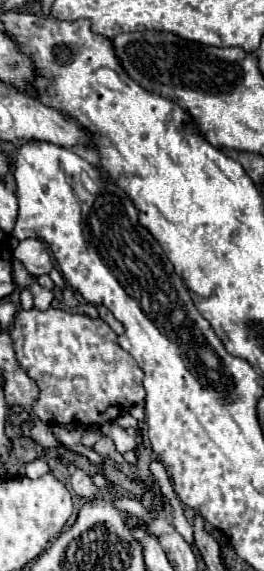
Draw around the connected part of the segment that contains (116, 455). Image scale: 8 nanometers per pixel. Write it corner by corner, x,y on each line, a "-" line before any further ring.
104,436
104,438
96,444
96,452
98,452
102,458
112,458
112,460
114,460
114,462
118,462
118,464
122,464
122,462
124,462
122,454
116,450
114,442
112,442
108,436

